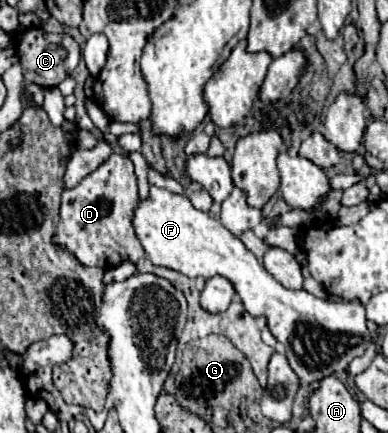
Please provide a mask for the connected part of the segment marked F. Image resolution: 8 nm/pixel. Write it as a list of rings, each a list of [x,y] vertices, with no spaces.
[[[150,187],[150,197],[146,201],[140,201],[140,205],[134,211],[134,227],[136,227],[136,235],[142,241],[142,247],[148,255],[148,259],[154,265],[180,271],[182,275],[186,275],[190,279],[196,279],[198,275],[204,279],[210,279],[216,275],[226,277],[232,283],[234,291],[240,295],[244,309],[252,317],[266,317],[270,333],[284,345],[286,359],[300,379],[300,389],[298,389],[296,399],[294,399],[294,415],[296,417],[300,417],[304,413],[304,405],[308,401],[310,387],[316,381],[324,379],[326,375],[344,371],[348,367],[348,363],[352,359],[364,355],[366,347],[370,345],[372,333],[366,327],[366,313],[364,313],[362,303],[358,303],[358,301],[332,301],[330,297],[320,299],[320,297],[316,297],[304,289],[286,289],[266,271],[262,261],[250,249],[246,249],[246,245],[220,223],[220,219],[212,217],[206,211],[196,209],[186,195],[176,195],[176,193],[170,193],[166,189]]]

